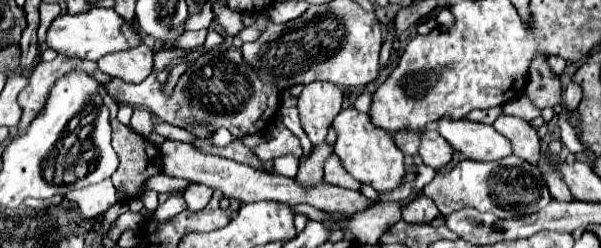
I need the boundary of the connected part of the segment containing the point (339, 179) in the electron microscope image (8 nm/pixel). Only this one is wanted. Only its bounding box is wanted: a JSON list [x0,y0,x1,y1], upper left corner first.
[323,153,361,191]

